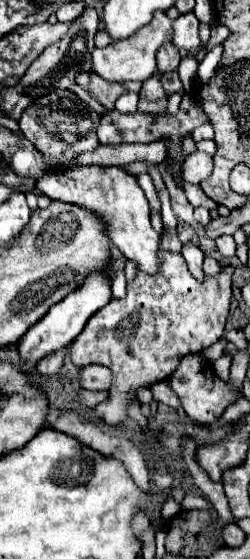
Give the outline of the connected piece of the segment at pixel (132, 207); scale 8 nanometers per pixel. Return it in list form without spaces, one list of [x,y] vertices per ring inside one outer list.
[[[86,165],[76,169],[54,169],[50,171],[48,179],[40,179],[36,187],[48,195],[50,199],[58,199],[70,205],[84,207],[100,217],[100,223],[114,245],[124,253],[126,259],[138,263],[138,269],[154,275],[158,271],[158,245],[160,233],[156,233],[150,225],[150,209],[144,191],[138,185],[136,175],[128,173],[122,167],[100,167],[100,165]]]

